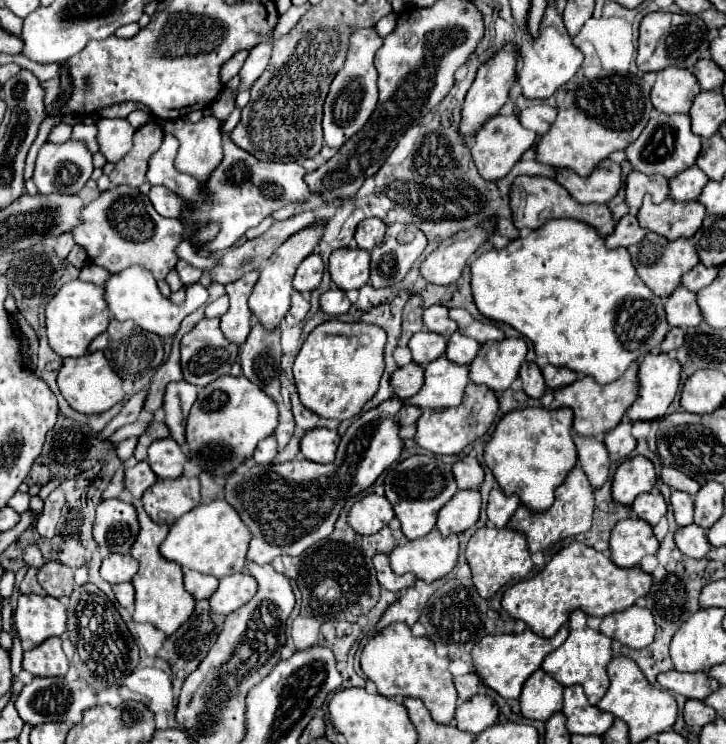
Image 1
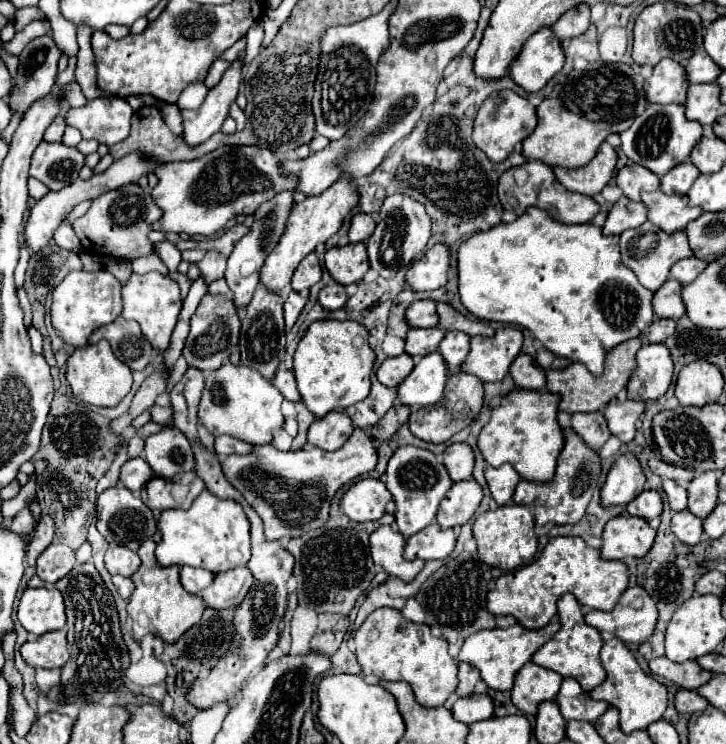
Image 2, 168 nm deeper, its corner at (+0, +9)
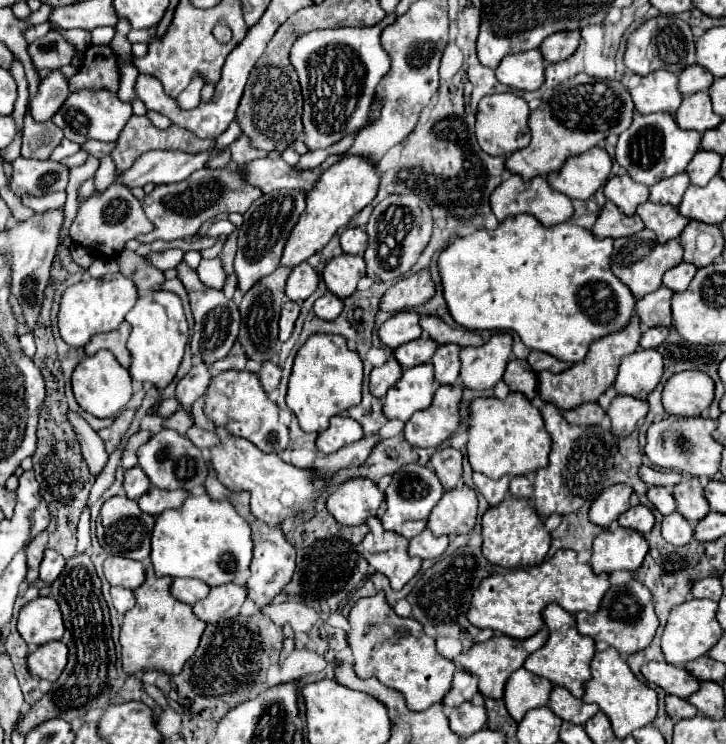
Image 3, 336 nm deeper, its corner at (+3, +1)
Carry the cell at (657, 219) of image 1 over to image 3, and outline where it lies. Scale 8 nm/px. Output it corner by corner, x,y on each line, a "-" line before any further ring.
644,202
642,206
638,206
638,216
642,218
646,228
656,232
660,244
666,240
678,238
680,232
690,222
688,218
682,218
682,214
678,214
674,206
654,204
654,202

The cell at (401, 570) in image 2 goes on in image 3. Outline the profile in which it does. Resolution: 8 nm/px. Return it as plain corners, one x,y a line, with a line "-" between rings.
384,532
380,538
366,534
362,540
362,554
368,564
388,576
394,590
400,590
416,572
422,560
408,554
408,540
396,532

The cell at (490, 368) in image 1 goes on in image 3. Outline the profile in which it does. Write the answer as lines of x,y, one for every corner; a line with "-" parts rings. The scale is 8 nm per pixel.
498,332
480,348
460,350
460,380
472,390
492,388
502,378
510,358
512,336
508,332

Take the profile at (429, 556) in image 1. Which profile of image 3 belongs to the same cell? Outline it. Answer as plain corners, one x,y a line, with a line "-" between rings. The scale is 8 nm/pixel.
428,528
422,530
422,534
418,534
416,538
410,540
410,548
408,552
412,556
420,556
420,558
438,558
448,546
448,536
434,536

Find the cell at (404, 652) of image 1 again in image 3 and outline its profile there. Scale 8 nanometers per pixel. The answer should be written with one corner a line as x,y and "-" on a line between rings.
376,592
374,596
358,598
354,602
354,606
350,608
348,622
350,622
350,630
346,632
346,640
348,640
348,646
350,646
352,656
354,656
354,672
358,674
358,678
372,678
372,676
376,676
384,686
400,690
404,694
404,698
406,698
408,708
416,710
416,712
426,710
426,708
430,708
436,702
442,702
442,698
450,690
456,666
454,666
452,660
448,660
448,658
438,654
434,638
430,638
422,630
420,622
416,622
414,618
398,616
388,606
388,602
384,598
384,592

